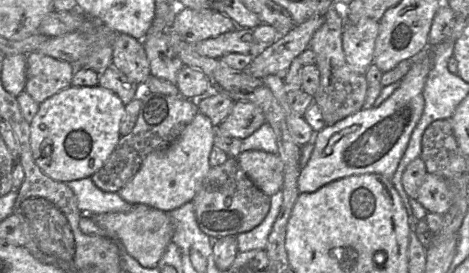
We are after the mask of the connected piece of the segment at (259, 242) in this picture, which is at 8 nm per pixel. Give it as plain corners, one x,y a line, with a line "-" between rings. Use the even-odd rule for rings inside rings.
282,190
271,196
270,199
270,209
265,219
251,231
236,235
239,252
265,250
269,235
283,202

